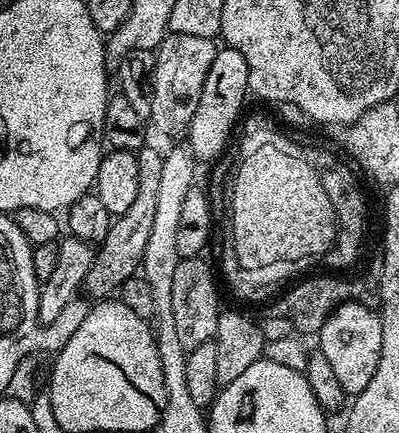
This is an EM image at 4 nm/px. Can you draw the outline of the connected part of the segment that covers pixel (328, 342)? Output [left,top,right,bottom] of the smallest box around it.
[318,300,381,395]

